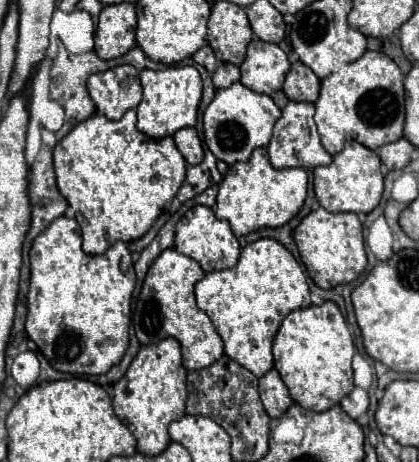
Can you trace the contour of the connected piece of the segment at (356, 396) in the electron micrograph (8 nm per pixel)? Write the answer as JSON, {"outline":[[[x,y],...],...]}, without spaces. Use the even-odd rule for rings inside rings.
{"outline":[[[353,388],[353,392],[349,392],[349,396],[345,396],[345,398],[341,400],[341,408],[343,408],[353,420],[361,418],[361,416],[367,412],[367,408],[369,408],[369,396],[367,396],[367,392],[365,392],[363,388]]]}

